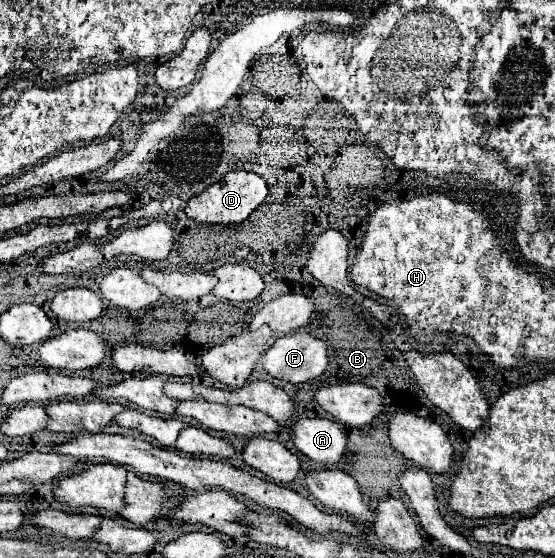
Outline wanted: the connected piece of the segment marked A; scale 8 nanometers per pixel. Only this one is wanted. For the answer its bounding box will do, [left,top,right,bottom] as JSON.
[290,418,346,466]

